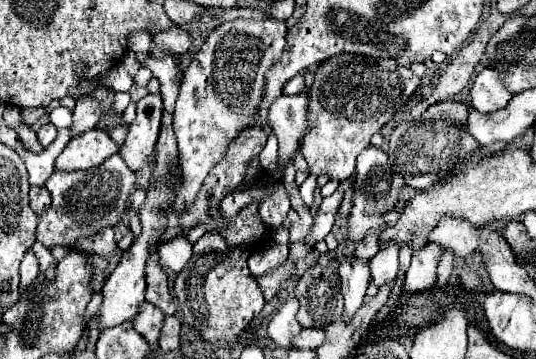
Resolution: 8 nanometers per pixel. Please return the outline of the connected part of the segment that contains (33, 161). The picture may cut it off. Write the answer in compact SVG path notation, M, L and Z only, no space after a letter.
M63 128L59 130L59 136L55 138L55 142L45 148L41 154L33 154L33 152L27 152L23 156L23 162L27 166L27 172L29 172L29 184L31 186L41 186L45 184L45 180L51 176L53 172L53 162L55 158L63 152L65 144L71 140L71 130L69 128Z

